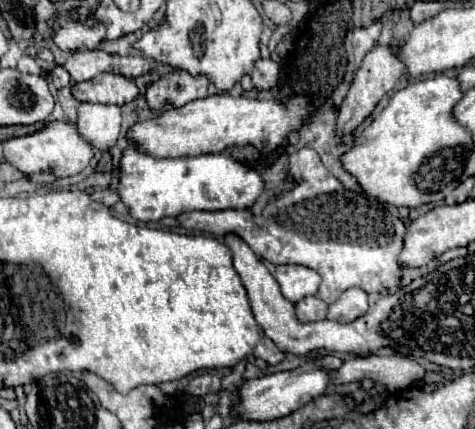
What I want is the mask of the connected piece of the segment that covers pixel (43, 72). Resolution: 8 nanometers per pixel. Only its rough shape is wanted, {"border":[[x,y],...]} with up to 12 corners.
{"border":[[23,55],[17,63],[19,71],[47,77],[51,71],[41,69],[37,61]]}

